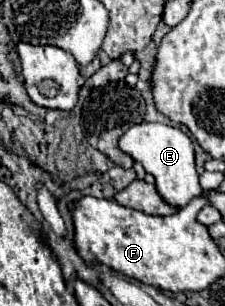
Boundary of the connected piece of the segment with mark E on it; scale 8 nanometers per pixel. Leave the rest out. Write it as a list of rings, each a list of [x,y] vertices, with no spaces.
[[[138,123],[138,125],[132,125],[120,137],[118,147],[126,155],[130,155],[134,161],[142,163],[146,173],[154,175],[158,193],[170,205],[186,207],[194,197],[202,193],[198,183],[196,163],[194,163],[194,145],[184,131],[170,125],[162,125],[162,123]]]

